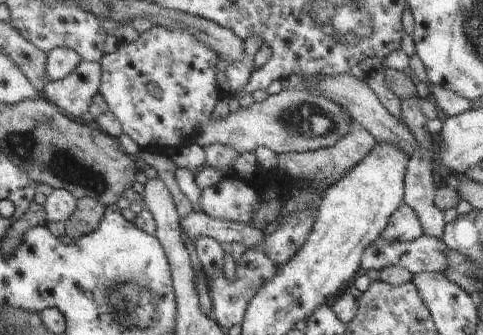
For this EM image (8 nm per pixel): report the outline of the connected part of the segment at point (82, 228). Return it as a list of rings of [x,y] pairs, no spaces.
[[[81,198],[78,200],[78,210],[72,218],[65,222],[65,234],[69,237],[79,239],[92,234],[100,228],[103,223],[107,207],[93,198]]]

